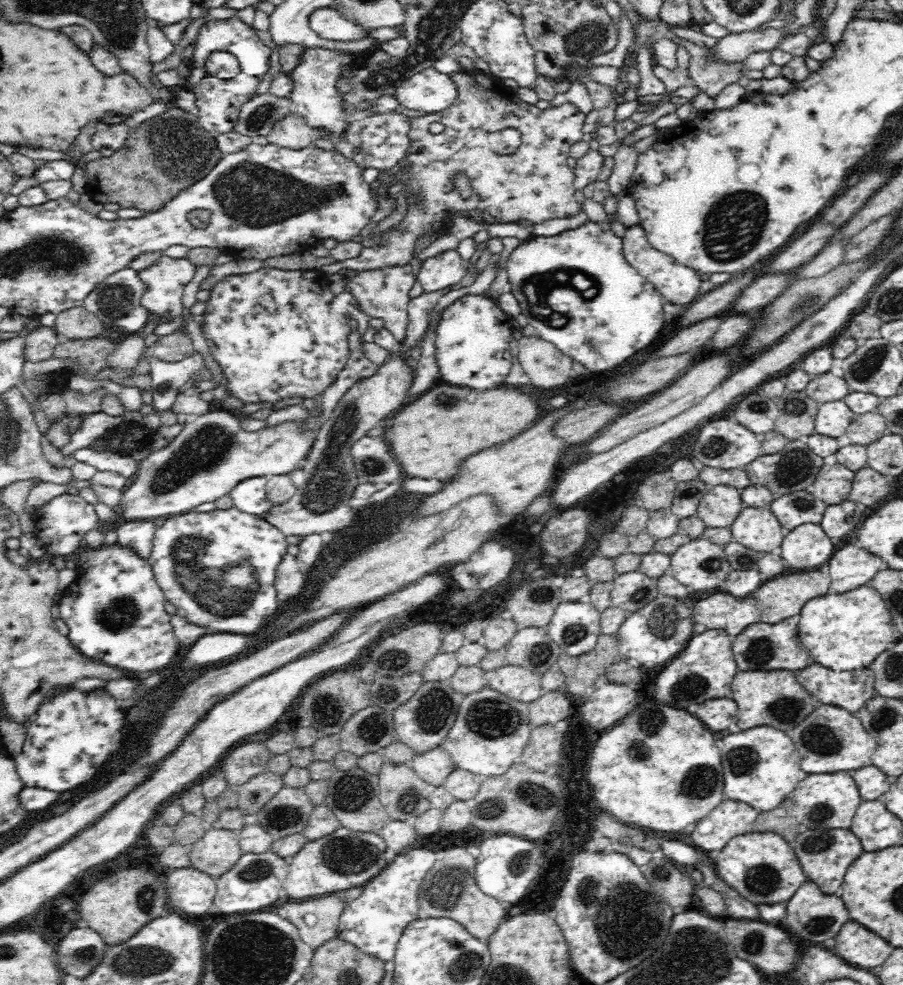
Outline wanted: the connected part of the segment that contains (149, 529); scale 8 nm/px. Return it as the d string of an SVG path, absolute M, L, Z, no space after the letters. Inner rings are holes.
M136 520L122 522L116 530L117 545L131 550L133 554L148 561L156 533L153 520Z

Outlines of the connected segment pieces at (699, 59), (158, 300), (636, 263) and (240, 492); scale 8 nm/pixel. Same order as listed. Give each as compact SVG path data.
M688 42L682 46L690 53L689 76L695 81L695 86L710 98L714 99L729 84L744 82L746 66L742 61L728 63L716 57L712 48L700 48Z
M163 256L156 264L144 268L138 272L140 279L146 283L142 305L146 305L154 316L167 316L167 319L162 317L164 322L178 318L184 307L184 287L194 276L194 271L195 264L186 257Z
M632 226L626 228L625 235L622 238L623 254L628 261L648 283L654 284L656 290L663 296L665 302L677 304L678 306L688 306L700 296L700 286L702 286L702 278L698 271L693 268L680 264L665 253L660 253L647 242L643 228L640 226Z
M258 476L244 480L229 493L233 506L242 512L261 516L264 516L264 514L270 512L270 510L274 510L274 508L280 504L274 503L274 501L269 498L266 486L266 477Z

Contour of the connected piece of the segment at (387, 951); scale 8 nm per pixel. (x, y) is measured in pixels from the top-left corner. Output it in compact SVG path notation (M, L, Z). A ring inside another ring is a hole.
M411 848L400 855L390 856L388 864L364 885L360 896L345 902L337 922L337 937L364 955L374 956L391 967L402 934L423 913L418 898L425 874L436 862L435 853Z

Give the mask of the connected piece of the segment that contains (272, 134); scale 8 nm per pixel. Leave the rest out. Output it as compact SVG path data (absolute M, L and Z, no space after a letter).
M294 115L274 124L266 137L270 144L292 150L302 150L317 138L316 130L307 126L300 116Z

